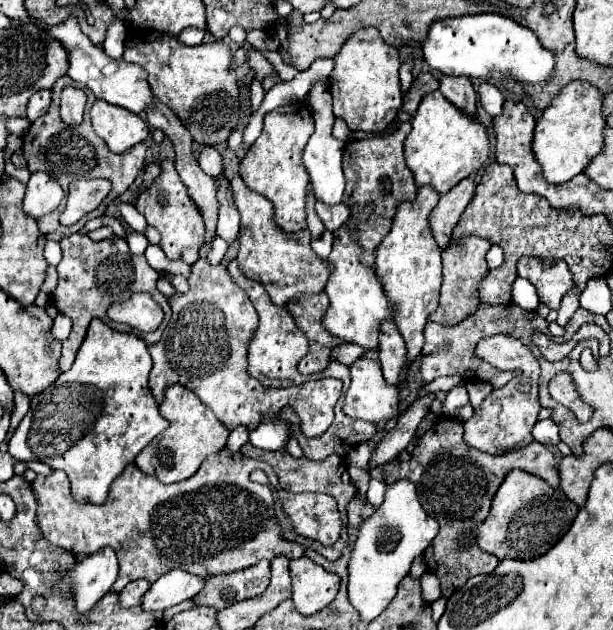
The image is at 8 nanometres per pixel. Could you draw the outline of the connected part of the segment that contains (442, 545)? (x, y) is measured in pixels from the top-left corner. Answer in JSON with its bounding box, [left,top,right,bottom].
[382,417,560,597]

